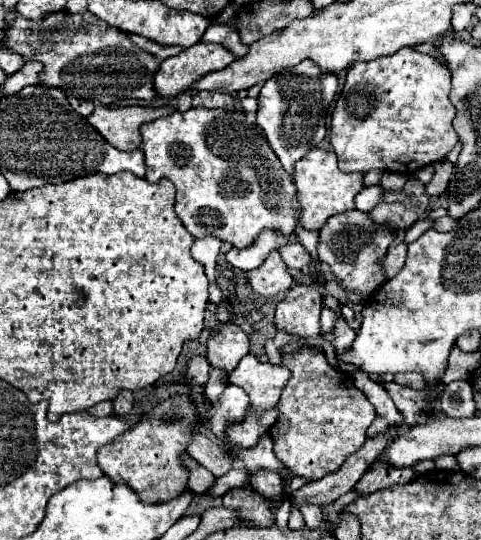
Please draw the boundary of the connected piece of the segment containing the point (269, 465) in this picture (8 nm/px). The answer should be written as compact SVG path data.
M269 433L261 435L261 439L257 441L255 447L243 449L243 447L233 445L233 451L245 463L245 469L249 473L257 473L261 469L265 469L265 471L277 471L277 473L285 471L285 467L281 465L281 461L277 461L277 457L273 453L273 441L271 441Z

